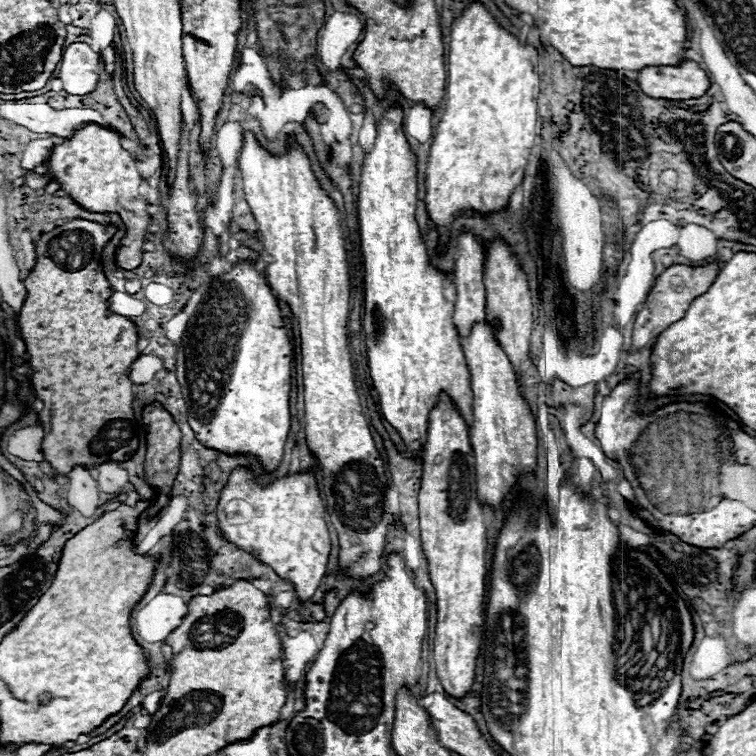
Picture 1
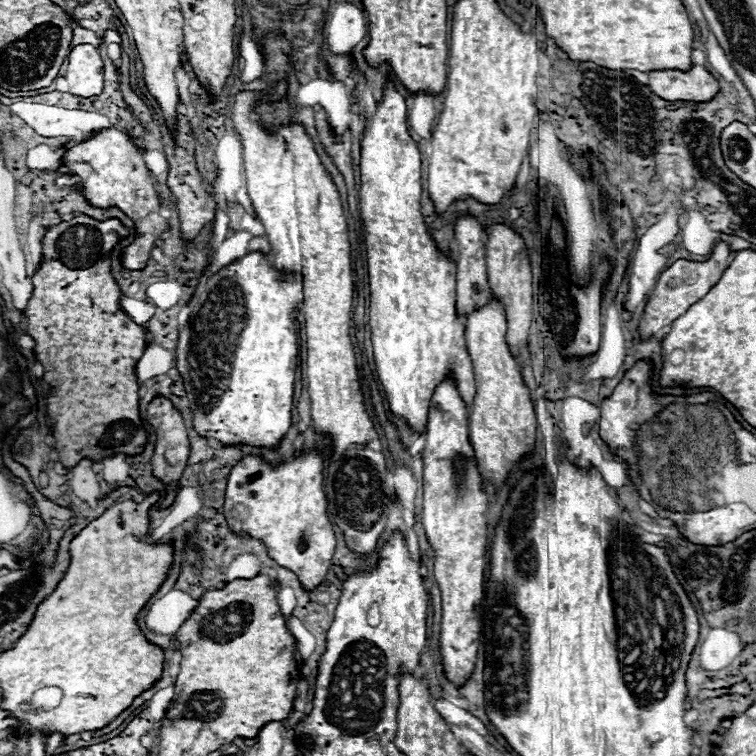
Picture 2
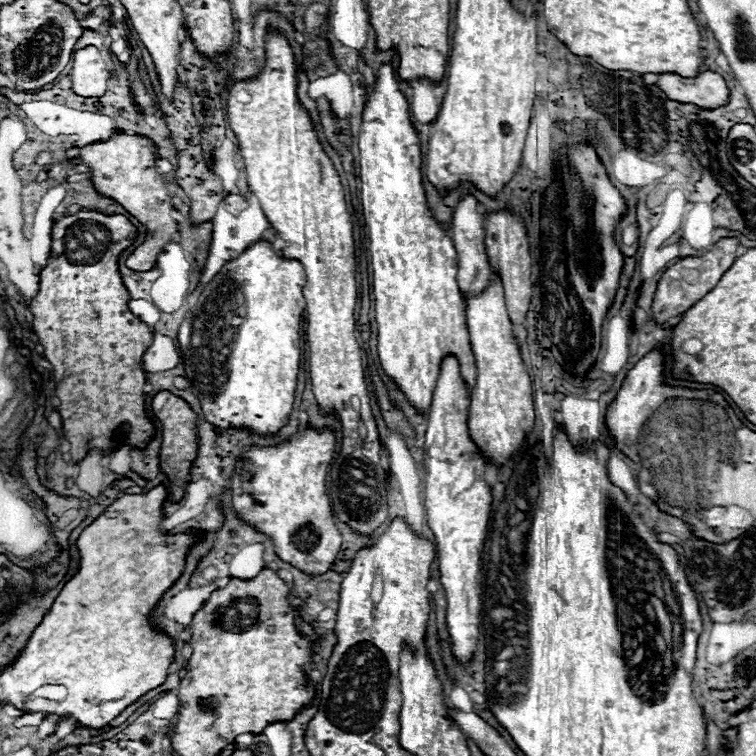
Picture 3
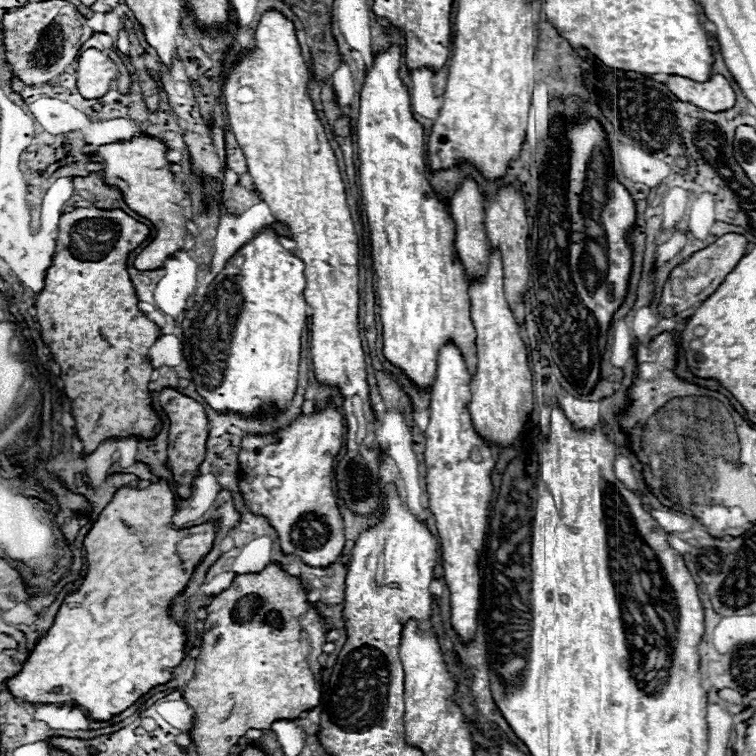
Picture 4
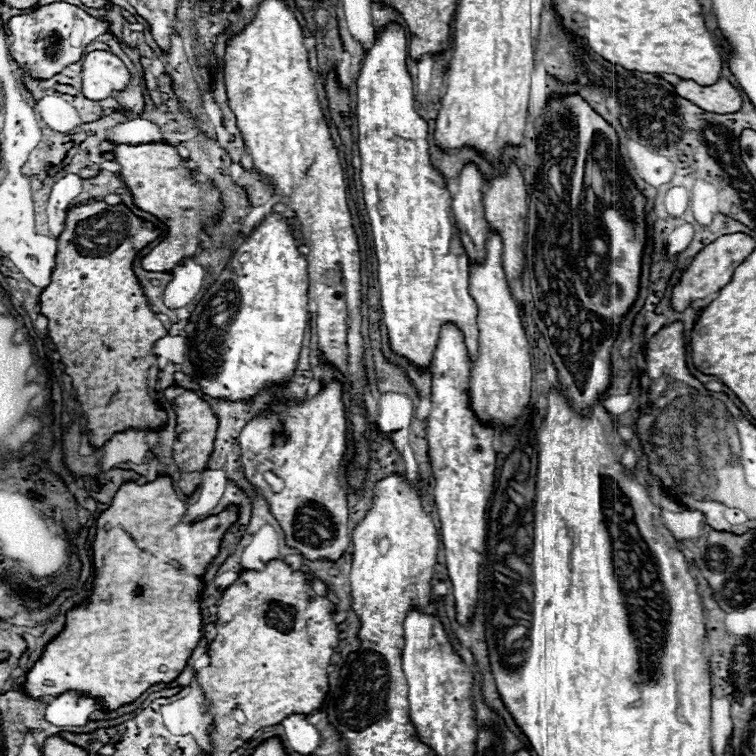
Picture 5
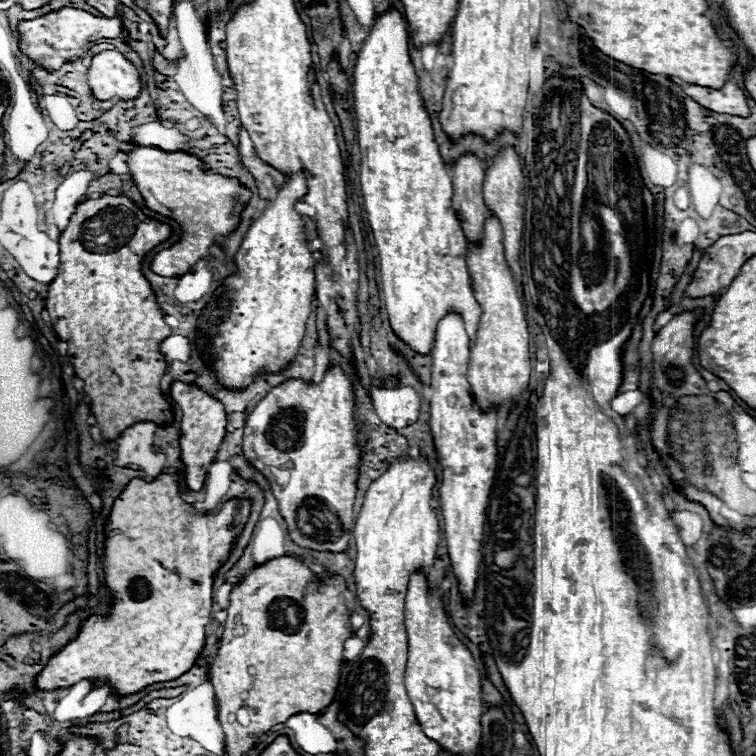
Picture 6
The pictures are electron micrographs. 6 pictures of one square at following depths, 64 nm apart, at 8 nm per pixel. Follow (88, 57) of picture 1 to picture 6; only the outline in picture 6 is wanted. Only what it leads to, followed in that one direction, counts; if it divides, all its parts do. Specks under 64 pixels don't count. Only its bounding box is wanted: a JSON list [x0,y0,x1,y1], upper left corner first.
[88,50,140,100]

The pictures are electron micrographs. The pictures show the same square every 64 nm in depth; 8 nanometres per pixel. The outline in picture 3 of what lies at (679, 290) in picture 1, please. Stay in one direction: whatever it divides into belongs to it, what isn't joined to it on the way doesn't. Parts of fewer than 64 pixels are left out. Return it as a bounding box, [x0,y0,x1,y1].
[652,238,738,324]

